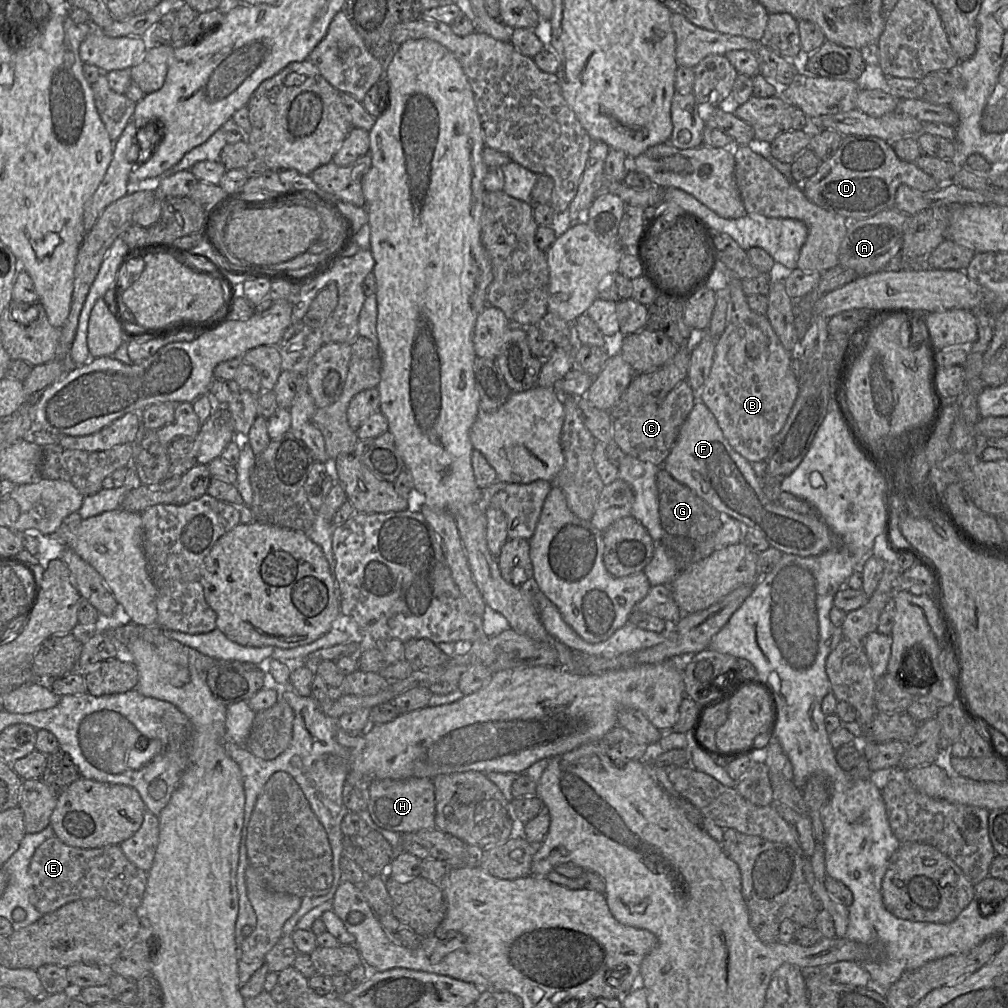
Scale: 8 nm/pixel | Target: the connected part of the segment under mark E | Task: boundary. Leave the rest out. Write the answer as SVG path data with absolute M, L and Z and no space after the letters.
M56 836L45 840L35 850L29 874L33 883L31 903L42 914L78 899L92 898L105 898L136 910L147 885L147 872L136 867L119 845L79 848L66 845Z

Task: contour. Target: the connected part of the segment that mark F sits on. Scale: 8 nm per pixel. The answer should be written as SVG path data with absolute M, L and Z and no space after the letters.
M700 400L682 424L670 454L660 468L721 514L727 514L750 529L760 531L770 547L782 553L815 556L841 545L840 539L818 515L787 509L766 495L763 480L756 474L751 462L732 448L715 416Z

